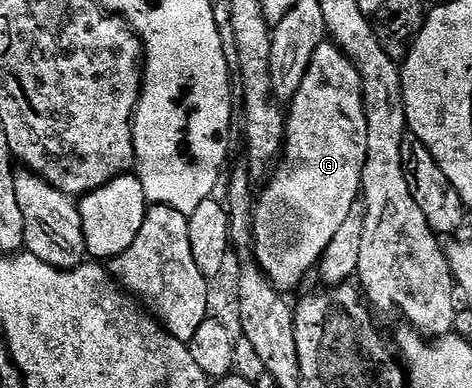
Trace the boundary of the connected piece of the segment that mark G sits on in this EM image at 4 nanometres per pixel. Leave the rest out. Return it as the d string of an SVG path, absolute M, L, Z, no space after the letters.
M332 40L321 42L319 48L315 50L315 56L311 58L311 64L307 68L307 76L303 76L303 84L299 84L299 92L295 92L295 96L288 103L285 120L285 149L279 159L279 165L272 171L271 177L268 179L270 182L266 184L265 191L262 194L260 191L259 197L256 199L256 206L253 207L253 248L261 267L263 267L267 277L275 287L284 288L283 286L299 285L304 280L305 273L312 266L314 269L320 263L322 254L335 237L335 232L338 232L339 228L345 223L346 217L350 215L350 209L354 206L357 198L362 197L361 181L363 180L363 168L367 160L367 144L367 112L365 111L365 97L361 91L359 72L353 61L336 43Z

